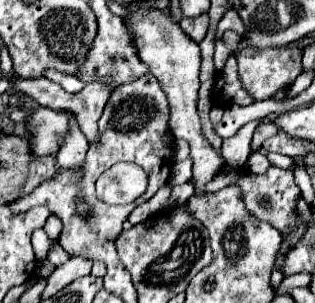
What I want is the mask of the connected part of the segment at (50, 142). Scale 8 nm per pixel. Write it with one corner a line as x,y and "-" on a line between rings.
46,106
36,108
26,120
26,130
30,132
32,154
34,156
56,156
64,136
68,134
70,114
62,110
52,110

